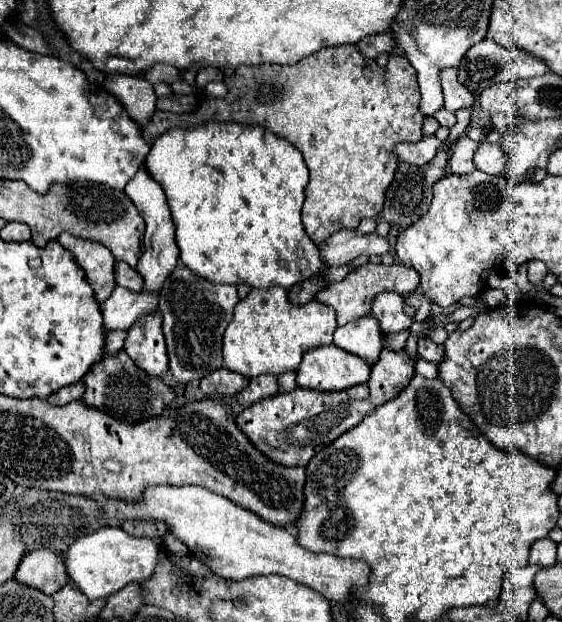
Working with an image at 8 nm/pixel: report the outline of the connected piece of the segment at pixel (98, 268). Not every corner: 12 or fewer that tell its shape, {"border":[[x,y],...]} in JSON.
{"border":[[63,232],[57,240],[73,252],[105,302],[117,286],[115,256],[99,242]]}

